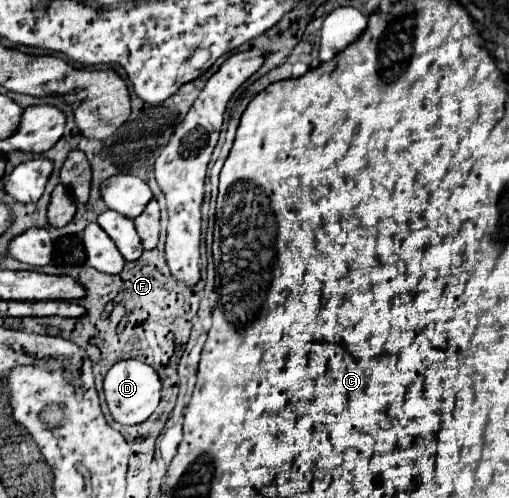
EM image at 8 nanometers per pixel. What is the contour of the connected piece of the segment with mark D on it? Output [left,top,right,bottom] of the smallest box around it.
[104,359,162,425]

